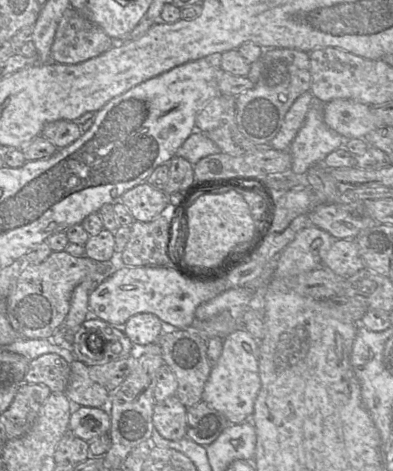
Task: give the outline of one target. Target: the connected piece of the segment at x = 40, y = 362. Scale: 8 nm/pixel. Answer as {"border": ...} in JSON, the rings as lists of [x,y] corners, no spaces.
{"border":[[[48,353],[30,361],[24,382],[46,385],[51,393],[64,393],[70,376],[70,364],[60,355]]]}

